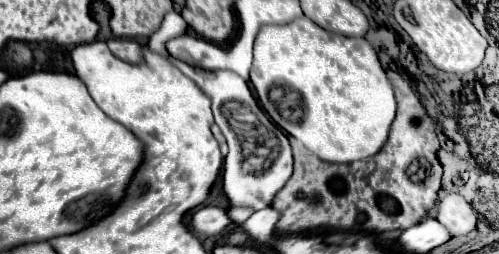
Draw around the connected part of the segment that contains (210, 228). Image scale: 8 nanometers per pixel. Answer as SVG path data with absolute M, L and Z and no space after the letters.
M206 205L196 209L196 213L192 215L192 229L200 235L206 237L216 237L220 235L228 225L230 225L230 217L228 211L224 207L216 207L216 205Z

